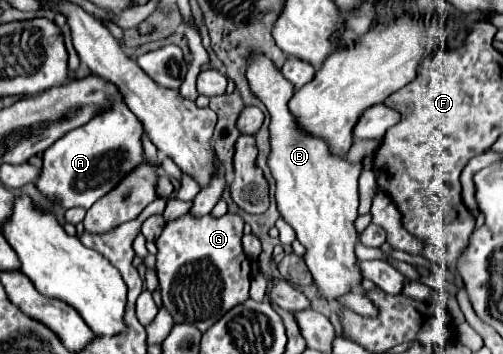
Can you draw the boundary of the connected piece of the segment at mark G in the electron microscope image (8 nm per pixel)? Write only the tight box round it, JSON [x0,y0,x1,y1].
[157,213,251,331]

